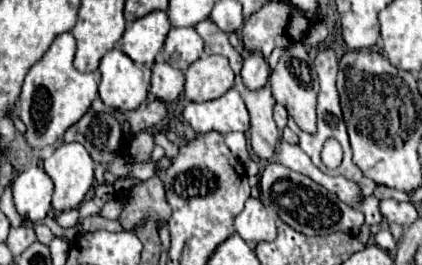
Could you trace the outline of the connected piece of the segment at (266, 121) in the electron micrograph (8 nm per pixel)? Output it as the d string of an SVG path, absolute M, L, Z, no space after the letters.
M234 49L234 69L232 69L236 75L234 89L238 89L238 93L242 95L246 109L250 113L250 143L260 159L270 159L276 155L276 137L278 137L278 129L272 119L272 107L276 101L268 85L252 91L242 83L240 77L242 63L244 63L242 55Z

